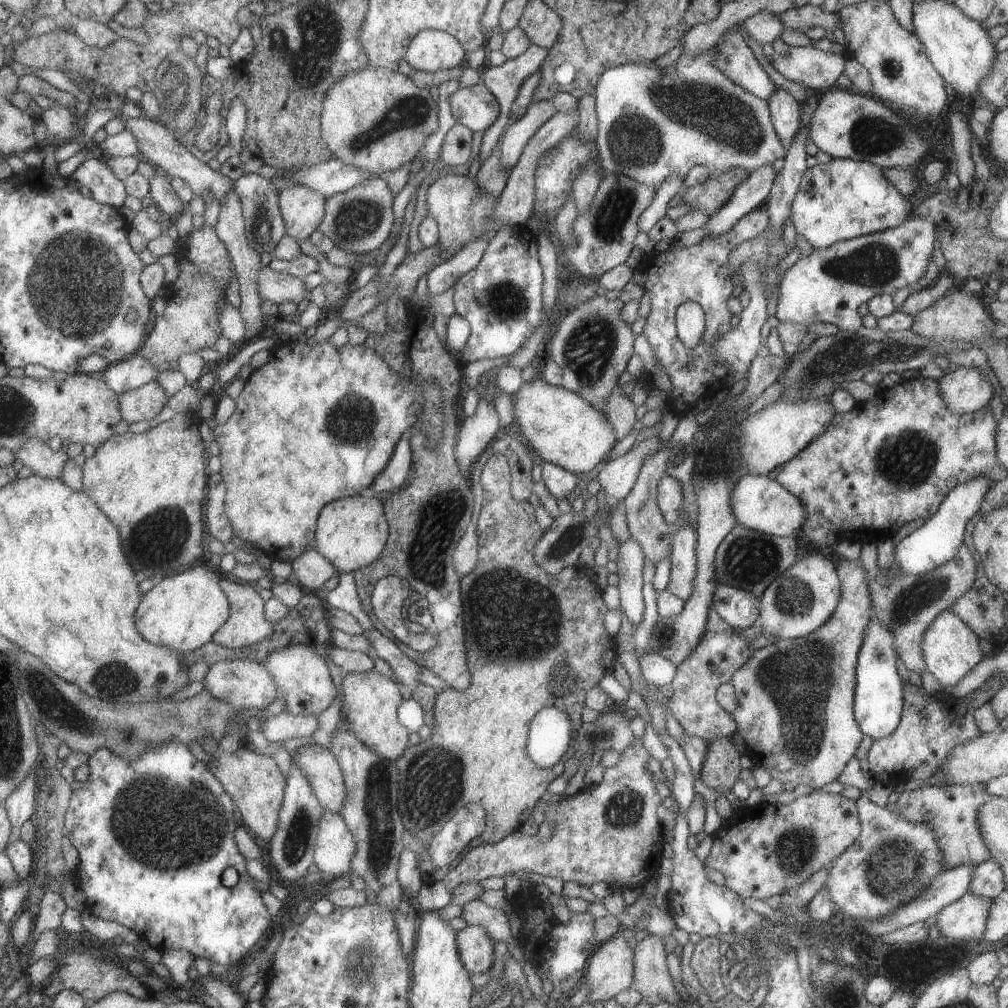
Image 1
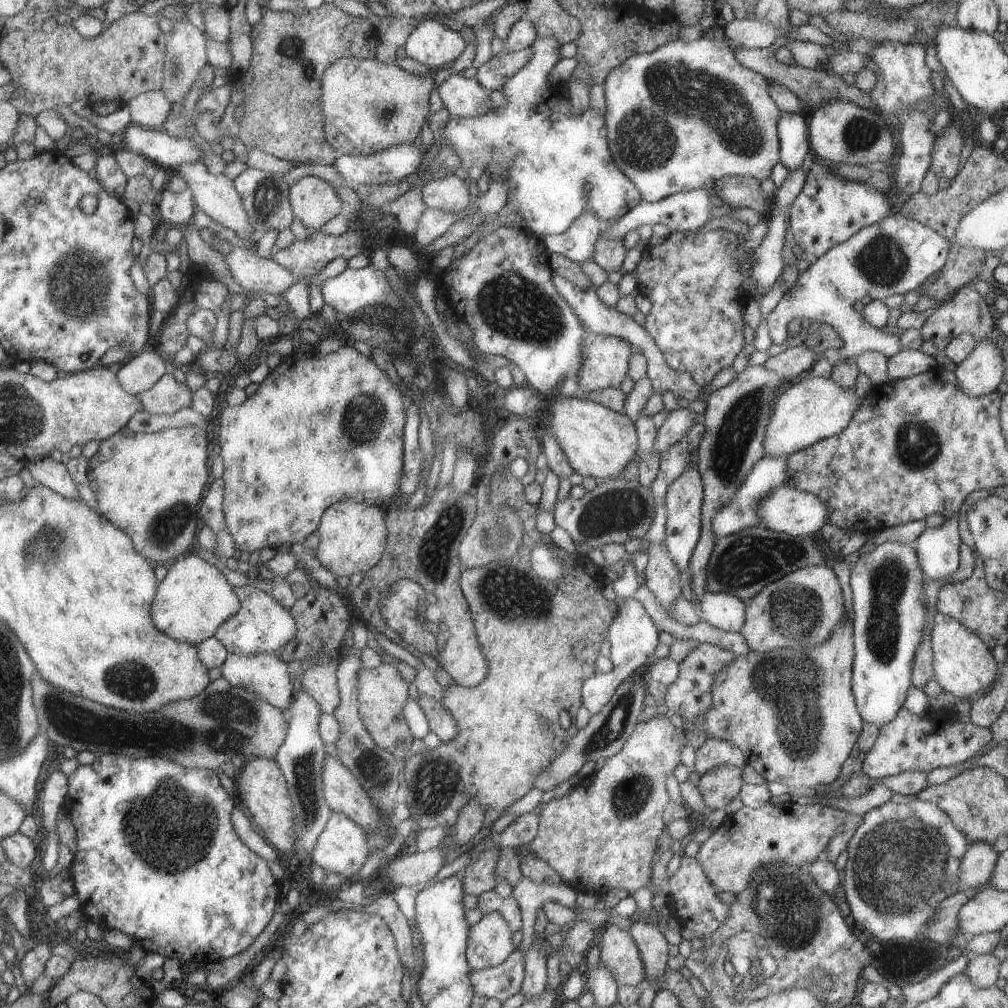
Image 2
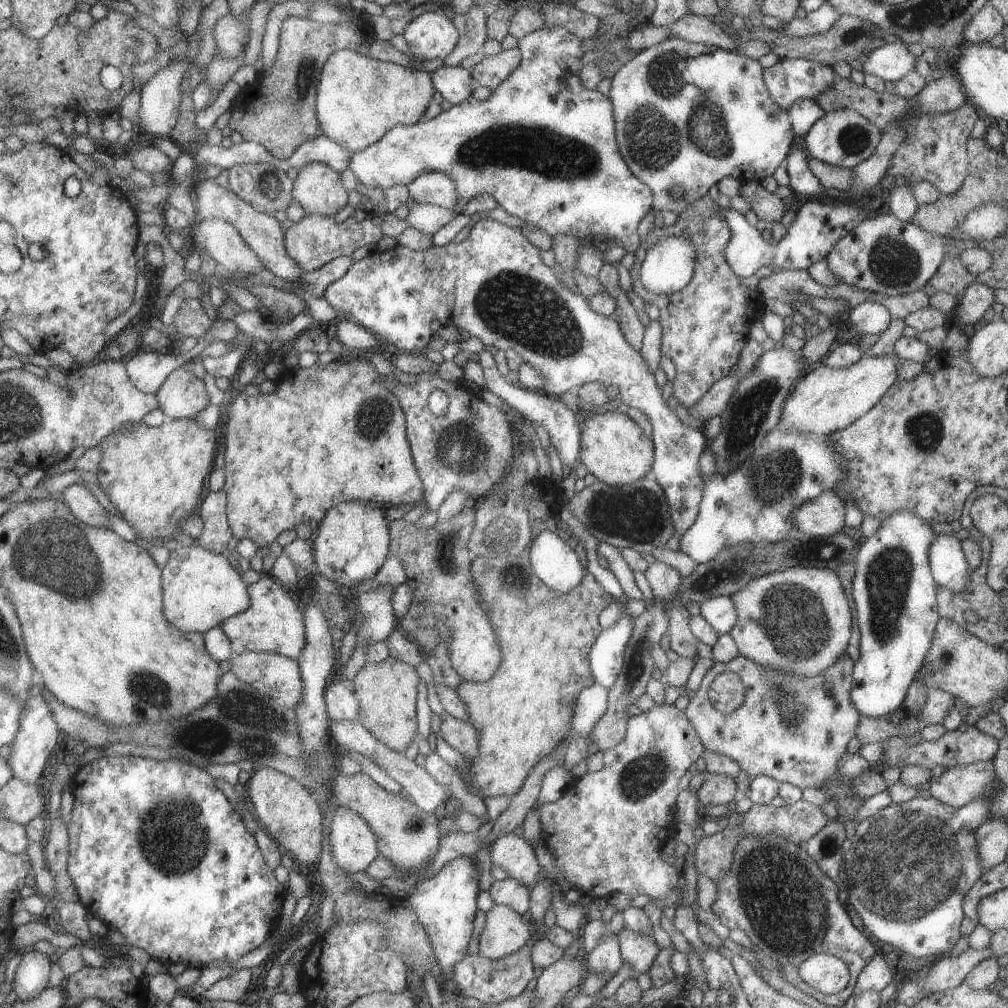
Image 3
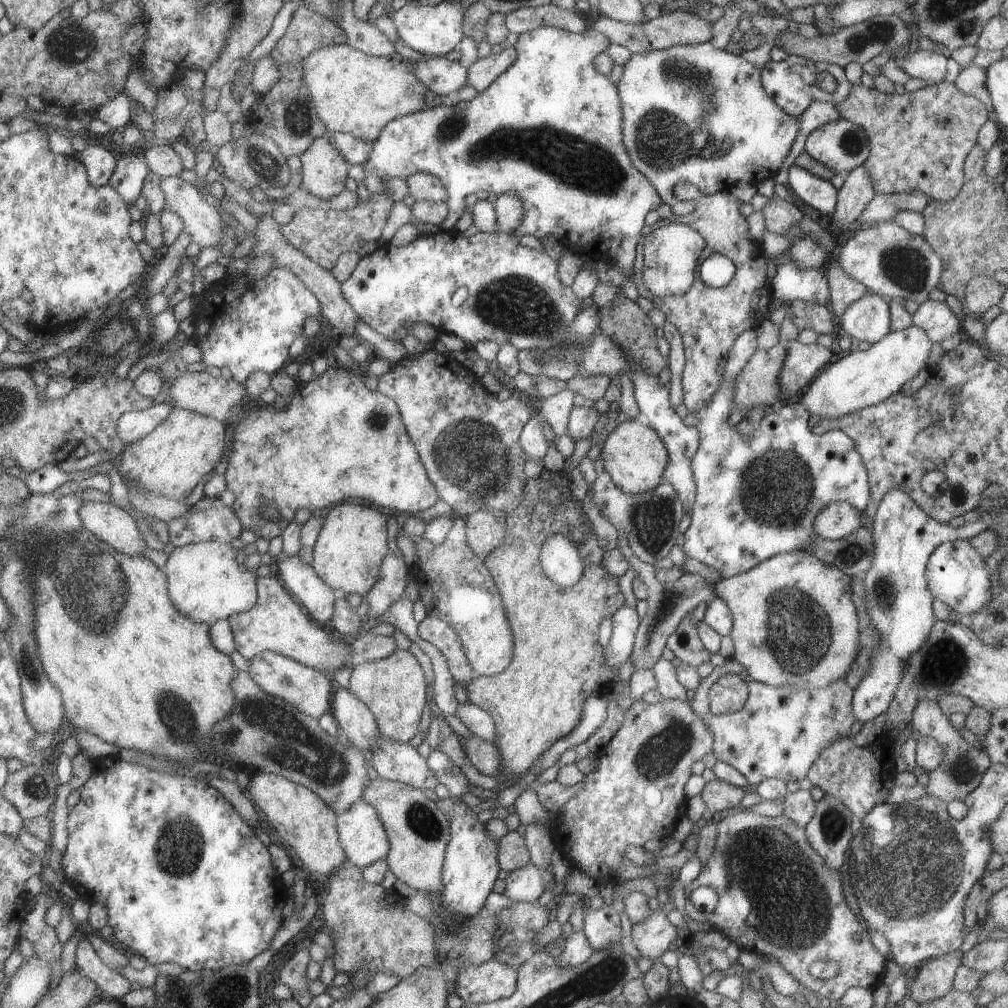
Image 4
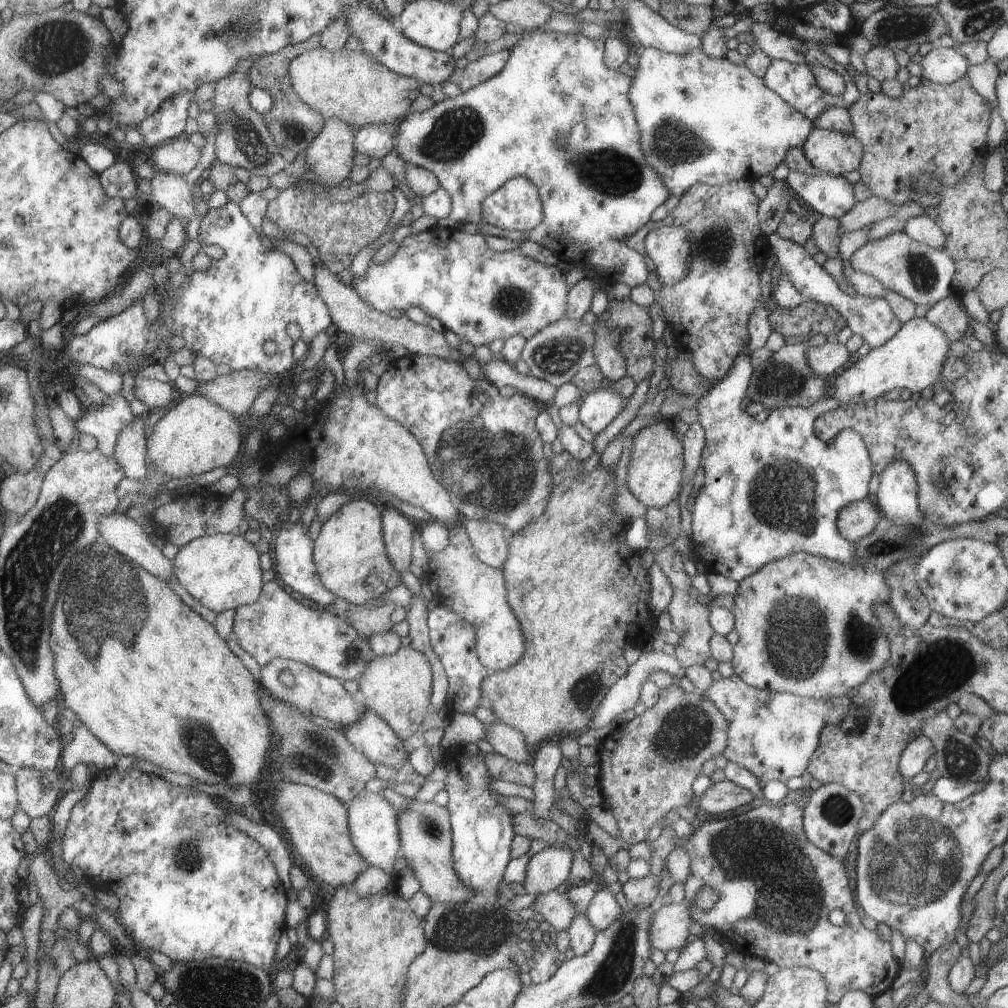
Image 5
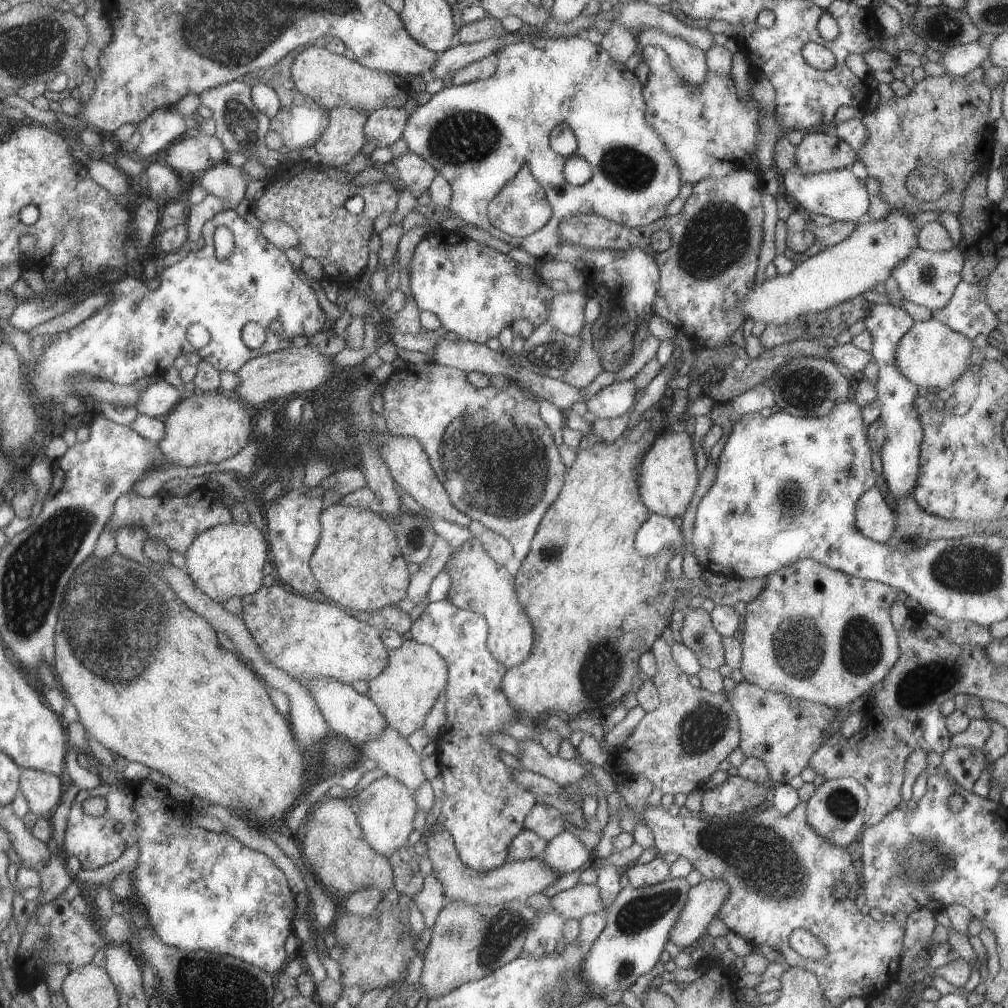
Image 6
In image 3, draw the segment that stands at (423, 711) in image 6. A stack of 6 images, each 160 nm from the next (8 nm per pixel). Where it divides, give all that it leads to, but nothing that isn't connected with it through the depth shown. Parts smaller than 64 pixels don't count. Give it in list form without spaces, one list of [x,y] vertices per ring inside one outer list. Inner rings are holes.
[[[388,656],[378,663],[366,662],[352,680],[351,689],[358,700],[357,720],[375,740],[398,753],[417,736],[415,695],[419,679],[412,666]]]

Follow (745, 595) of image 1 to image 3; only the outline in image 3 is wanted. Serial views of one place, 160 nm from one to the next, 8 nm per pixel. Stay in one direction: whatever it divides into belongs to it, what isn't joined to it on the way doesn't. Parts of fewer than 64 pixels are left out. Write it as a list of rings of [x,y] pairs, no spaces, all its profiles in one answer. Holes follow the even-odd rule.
[[[728,596],[713,597],[699,604],[700,615],[719,634],[728,633],[736,621],[736,610]]]

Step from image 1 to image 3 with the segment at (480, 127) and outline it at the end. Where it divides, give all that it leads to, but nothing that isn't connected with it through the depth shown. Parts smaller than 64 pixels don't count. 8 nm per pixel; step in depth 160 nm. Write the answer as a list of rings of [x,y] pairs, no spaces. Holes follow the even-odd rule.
[[[439,67],[430,73],[430,79],[435,91],[439,92],[449,104],[471,100],[471,93],[476,85],[470,71],[463,67]]]

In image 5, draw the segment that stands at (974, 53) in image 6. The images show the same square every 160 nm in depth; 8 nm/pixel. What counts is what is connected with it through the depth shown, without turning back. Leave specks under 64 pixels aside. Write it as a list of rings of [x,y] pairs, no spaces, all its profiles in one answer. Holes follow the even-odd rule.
[[[940,47],[929,50],[919,63],[921,66],[920,79],[925,79],[941,85],[951,84],[963,77],[969,66],[967,60],[951,47]]]

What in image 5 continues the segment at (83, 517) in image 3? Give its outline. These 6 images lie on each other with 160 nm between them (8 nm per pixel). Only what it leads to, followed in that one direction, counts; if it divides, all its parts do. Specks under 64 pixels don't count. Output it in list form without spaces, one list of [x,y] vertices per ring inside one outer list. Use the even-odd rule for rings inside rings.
[[[116,511],[99,517],[97,521],[99,538],[118,553],[126,556],[131,562],[138,564],[149,574],[163,579],[165,582],[169,578],[174,578],[172,574],[172,562],[163,557],[163,554],[155,545],[153,538],[143,532],[142,526],[133,518],[128,517],[126,513]]]

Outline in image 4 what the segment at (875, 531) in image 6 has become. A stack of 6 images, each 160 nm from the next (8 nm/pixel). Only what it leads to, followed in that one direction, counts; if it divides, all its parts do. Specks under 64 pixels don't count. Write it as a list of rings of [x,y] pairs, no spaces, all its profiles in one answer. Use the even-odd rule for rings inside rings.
[[[831,501],[813,519],[813,532],[824,539],[842,539],[861,526],[862,515],[846,502]]]

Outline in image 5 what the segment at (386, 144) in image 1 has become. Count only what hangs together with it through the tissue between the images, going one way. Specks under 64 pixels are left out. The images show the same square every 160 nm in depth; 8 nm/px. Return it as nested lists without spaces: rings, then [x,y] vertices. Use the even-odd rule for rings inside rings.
[[[321,46],[310,51],[303,51],[291,59],[288,73],[292,89],[307,106],[319,112],[324,120],[335,117],[356,129],[371,123],[391,126],[397,118],[409,112],[411,102],[419,94],[418,80],[391,72],[380,62],[374,61],[374,58],[365,51],[347,50],[344,46],[336,51],[327,50]]]

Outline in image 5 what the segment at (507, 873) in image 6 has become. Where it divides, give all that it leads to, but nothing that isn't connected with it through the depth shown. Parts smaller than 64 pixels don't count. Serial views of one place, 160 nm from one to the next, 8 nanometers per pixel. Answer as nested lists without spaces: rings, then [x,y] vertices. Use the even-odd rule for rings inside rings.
[[[407,796],[407,806],[403,811],[397,811],[397,830],[400,842],[400,856],[405,859],[407,868],[411,868],[413,876],[419,882],[420,891],[426,894],[432,903],[457,904],[466,901],[473,892],[470,891],[456,875],[452,867],[452,830],[450,814],[447,808],[437,805],[434,801],[421,802],[412,796]]]

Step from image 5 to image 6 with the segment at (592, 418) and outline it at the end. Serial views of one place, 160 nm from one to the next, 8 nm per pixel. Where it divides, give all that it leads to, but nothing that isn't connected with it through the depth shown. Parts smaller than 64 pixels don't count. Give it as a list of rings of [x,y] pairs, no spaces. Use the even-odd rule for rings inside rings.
[[[630,380],[610,384],[587,398],[586,410],[595,418],[617,418],[633,406],[636,392]]]

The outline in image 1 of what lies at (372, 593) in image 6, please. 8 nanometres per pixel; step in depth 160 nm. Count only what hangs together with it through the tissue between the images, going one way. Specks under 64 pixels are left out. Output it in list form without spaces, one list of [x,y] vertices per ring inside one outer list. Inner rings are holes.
[[[370,492],[325,504],[316,521],[313,547],[338,573],[353,573],[379,557],[388,538],[382,498]]]

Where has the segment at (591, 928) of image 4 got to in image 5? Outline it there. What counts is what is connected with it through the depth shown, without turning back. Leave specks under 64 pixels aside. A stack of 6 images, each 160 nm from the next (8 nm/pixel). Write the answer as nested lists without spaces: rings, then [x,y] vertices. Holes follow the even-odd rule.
[[[606,883],[595,891],[593,898],[589,901],[587,910],[584,912],[596,934],[605,930],[622,913],[613,895],[604,887],[606,887]]]

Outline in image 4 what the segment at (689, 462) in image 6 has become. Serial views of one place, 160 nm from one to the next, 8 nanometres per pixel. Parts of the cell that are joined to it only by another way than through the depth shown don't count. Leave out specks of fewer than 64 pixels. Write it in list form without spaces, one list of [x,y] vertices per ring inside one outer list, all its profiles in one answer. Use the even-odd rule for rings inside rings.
[[[630,419],[616,424],[602,441],[598,457],[603,460],[604,471],[613,481],[613,484],[624,493],[644,493],[645,491],[652,490],[652,488],[659,486],[662,482],[660,474],[666,463],[666,450],[663,443],[656,435],[656,432],[642,423],[642,421]]]

